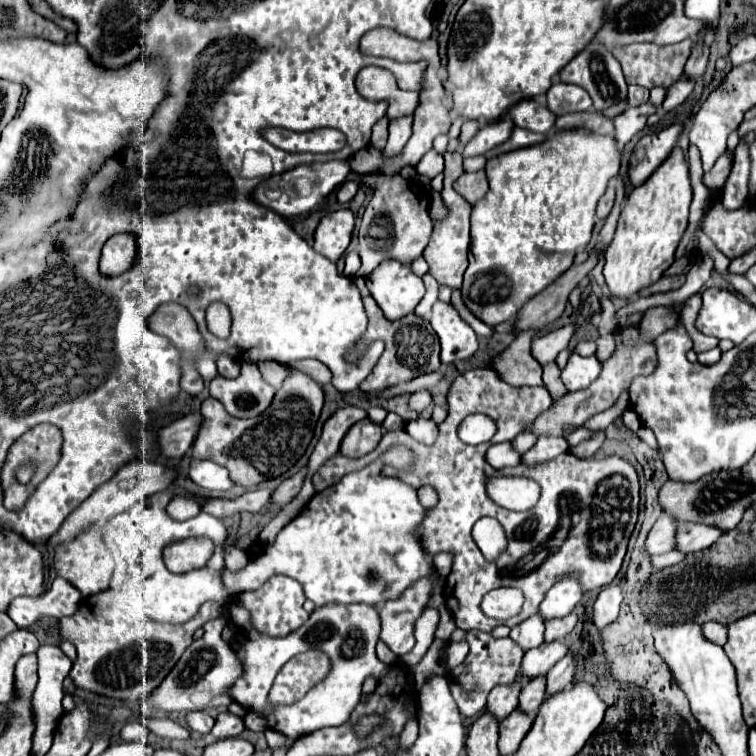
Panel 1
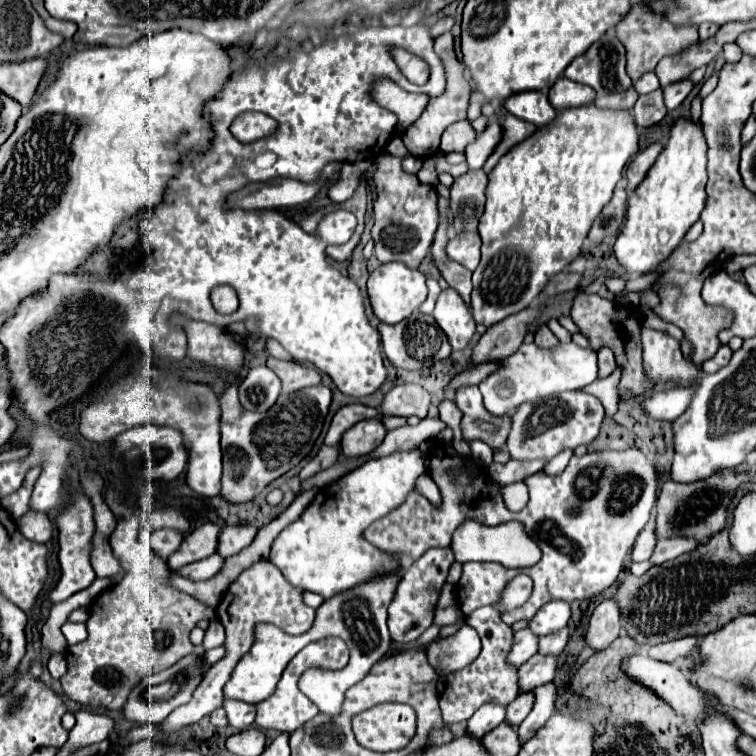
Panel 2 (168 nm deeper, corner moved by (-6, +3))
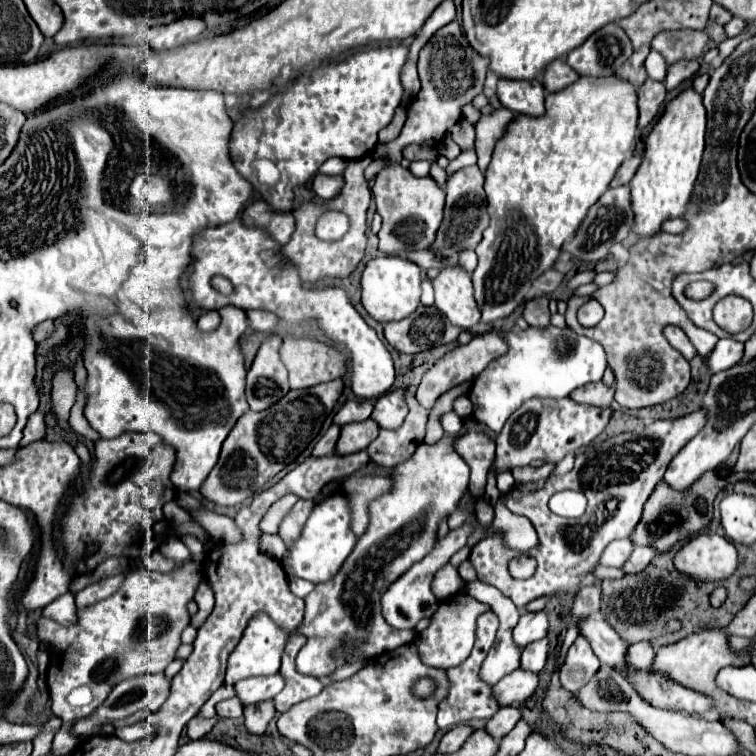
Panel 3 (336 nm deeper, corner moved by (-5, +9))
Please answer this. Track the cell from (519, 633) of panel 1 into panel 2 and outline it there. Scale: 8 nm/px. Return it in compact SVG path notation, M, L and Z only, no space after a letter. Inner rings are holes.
M528 628L518 630L514 632L512 648L508 654L508 664L514 664L518 668L524 662L528 662L528 658L532 658L536 652L538 652L538 636L532 634L532 630Z

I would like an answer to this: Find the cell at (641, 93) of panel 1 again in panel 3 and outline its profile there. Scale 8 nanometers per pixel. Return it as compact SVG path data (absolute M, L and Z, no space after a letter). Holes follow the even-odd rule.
M645 80L643 88L637 90L639 98L639 128L645 128L659 112L665 102L665 86L663 82Z

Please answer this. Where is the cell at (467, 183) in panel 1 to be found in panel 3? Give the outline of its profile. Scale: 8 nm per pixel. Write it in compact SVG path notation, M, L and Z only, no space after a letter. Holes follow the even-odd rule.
M467 166L455 174L449 176L445 184L445 194L447 194L447 204L445 204L445 218L437 230L437 238L431 244L435 252L439 252L445 258L455 258L457 252L465 248L475 248L481 238L483 230L489 226L489 216L487 216L487 200L483 192L483 182L485 176L479 170L479 166Z

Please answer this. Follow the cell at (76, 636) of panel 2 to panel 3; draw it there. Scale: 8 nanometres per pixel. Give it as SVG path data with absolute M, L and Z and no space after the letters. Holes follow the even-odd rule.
M67 592L61 598L57 598L51 604L47 604L43 608L43 616L51 618L51 620L63 624L63 626L75 624L77 622L77 608L75 608L75 602L73 602L73 594Z

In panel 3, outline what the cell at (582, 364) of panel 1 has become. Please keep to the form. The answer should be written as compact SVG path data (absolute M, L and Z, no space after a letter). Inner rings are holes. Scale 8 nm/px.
M527 328L523 332L507 332L507 354L493 360L473 382L469 398L473 402L473 418L487 424L497 434L507 418L533 396L569 396L575 388L601 380L607 360L603 348L585 336L565 328Z

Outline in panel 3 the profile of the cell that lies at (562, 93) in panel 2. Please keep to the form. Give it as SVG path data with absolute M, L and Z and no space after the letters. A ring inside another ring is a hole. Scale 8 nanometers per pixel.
M555 60L553 64L549 64L545 68L543 74L543 88L547 92L559 92L571 84L575 84L575 80L579 80L579 74L563 60Z

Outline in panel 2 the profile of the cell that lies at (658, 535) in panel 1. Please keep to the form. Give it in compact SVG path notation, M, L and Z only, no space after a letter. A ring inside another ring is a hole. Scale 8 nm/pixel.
M646 528L640 532L640 536L636 538L634 546L632 546L632 562L642 562L642 560L648 560L652 556L652 550L656 546L656 534L652 528Z

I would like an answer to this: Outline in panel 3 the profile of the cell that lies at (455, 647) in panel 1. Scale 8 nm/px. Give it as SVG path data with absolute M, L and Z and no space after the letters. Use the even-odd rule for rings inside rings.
M459 592L459 594L455 594L455 598L451 598L447 602L441 602L439 610L431 618L431 626L427 630L419 632L413 640L419 648L423 664L443 668L443 670L463 664L463 660L467 660L467 656L471 654L473 644L475 644L477 616L483 614L485 610L489 610L487 604L481 604L481 602L473 600L465 592Z

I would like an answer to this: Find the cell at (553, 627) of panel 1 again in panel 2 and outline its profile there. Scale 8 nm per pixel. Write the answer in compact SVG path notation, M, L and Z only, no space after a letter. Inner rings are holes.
M566 626L564 630L558 630L556 634L548 634L548 636L540 638L538 640L538 652L542 656L558 656L568 642L568 634L570 634L570 628Z

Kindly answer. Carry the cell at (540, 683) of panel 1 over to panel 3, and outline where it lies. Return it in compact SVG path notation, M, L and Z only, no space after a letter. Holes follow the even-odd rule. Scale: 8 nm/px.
M503 706L497 710L497 714L485 724L485 730L495 736L495 738L503 738L505 734L509 734L515 724L521 720L521 710L515 706Z

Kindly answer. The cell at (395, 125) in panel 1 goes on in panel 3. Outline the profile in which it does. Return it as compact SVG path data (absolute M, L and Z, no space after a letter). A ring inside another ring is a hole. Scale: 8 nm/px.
M393 164L383 168L373 184L373 196L377 212L383 218L379 230L379 250L385 254L405 254L413 250L425 250L433 244L435 232L443 220L445 192L435 184L433 178L417 178L407 168Z

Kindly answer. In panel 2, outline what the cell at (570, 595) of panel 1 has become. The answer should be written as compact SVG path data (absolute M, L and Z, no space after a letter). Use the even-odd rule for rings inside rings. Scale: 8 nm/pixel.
M550 602L548 606L542 606L536 616L530 620L530 630L536 636L552 634L564 626L568 626L570 620L570 604L568 602Z

